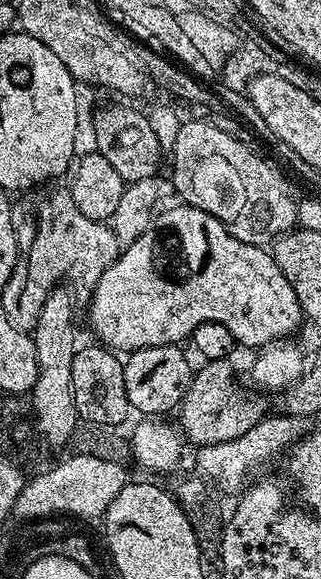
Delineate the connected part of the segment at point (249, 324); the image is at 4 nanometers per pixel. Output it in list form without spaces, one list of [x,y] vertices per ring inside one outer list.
[[[176,203],[172,209],[164,208],[156,216],[150,229],[141,234],[136,241],[130,242],[120,252],[119,257],[101,275],[101,279],[96,283],[91,297],[91,325],[95,328],[95,333],[100,342],[112,351],[118,351],[123,355],[130,355],[137,349],[145,347],[157,347],[158,345],[179,345],[183,340],[190,338],[201,323],[221,323],[221,327],[226,327],[233,334],[233,339],[240,346],[248,345],[252,351],[260,347],[266,347],[282,342],[290,333],[295,333],[299,329],[299,324],[304,324],[305,318],[301,303],[297,303],[297,295],[293,295],[293,287],[289,287],[289,279],[281,275],[281,267],[277,267],[274,256],[266,248],[260,246],[246,245],[240,239],[235,239],[211,214],[198,210],[197,207],[184,203]]]

